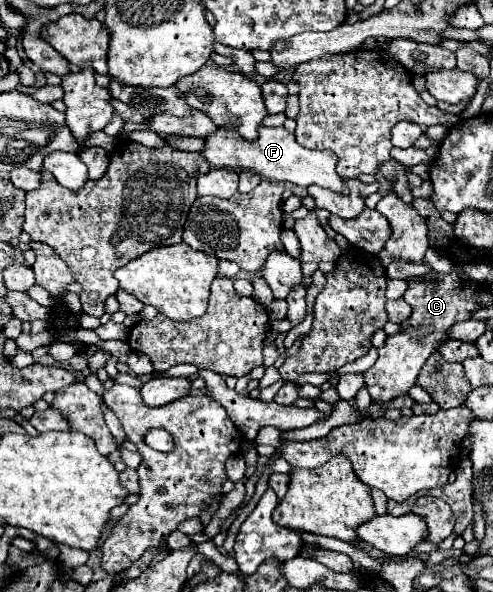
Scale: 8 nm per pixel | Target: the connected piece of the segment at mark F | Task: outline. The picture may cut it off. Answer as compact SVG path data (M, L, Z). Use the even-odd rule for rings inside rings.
M219 126L215 130L215 134L205 136L205 148L203 148L203 156L209 164L217 166L217 168L243 168L243 170L251 170L255 174L259 174L265 180L271 182L291 182L297 186L311 186L317 184L321 188L329 188L333 192L345 192L343 186L343 178L335 172L335 164L337 164L337 156L329 150L309 150L301 144L297 144L295 136L291 132L287 132L283 126L281 128L259 128L259 136L255 140L245 140L239 136L239 132L235 130L235 126Z

